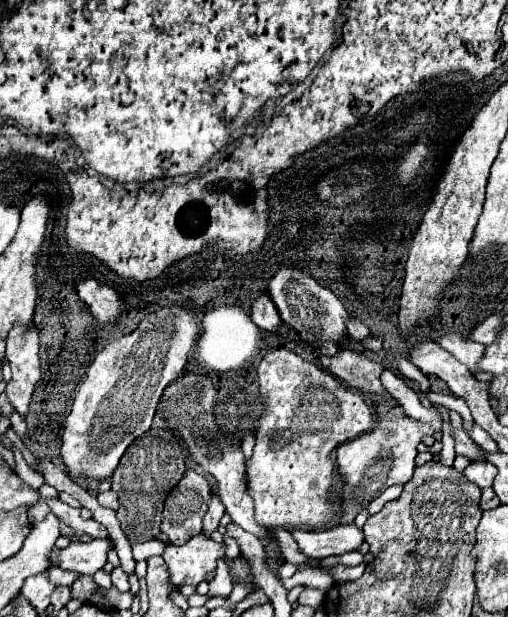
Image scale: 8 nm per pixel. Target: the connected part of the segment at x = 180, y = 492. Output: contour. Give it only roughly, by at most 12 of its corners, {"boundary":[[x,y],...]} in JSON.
{"boundary":[[187,470],[165,500],[161,532],[183,544],[201,532],[209,482]]}

